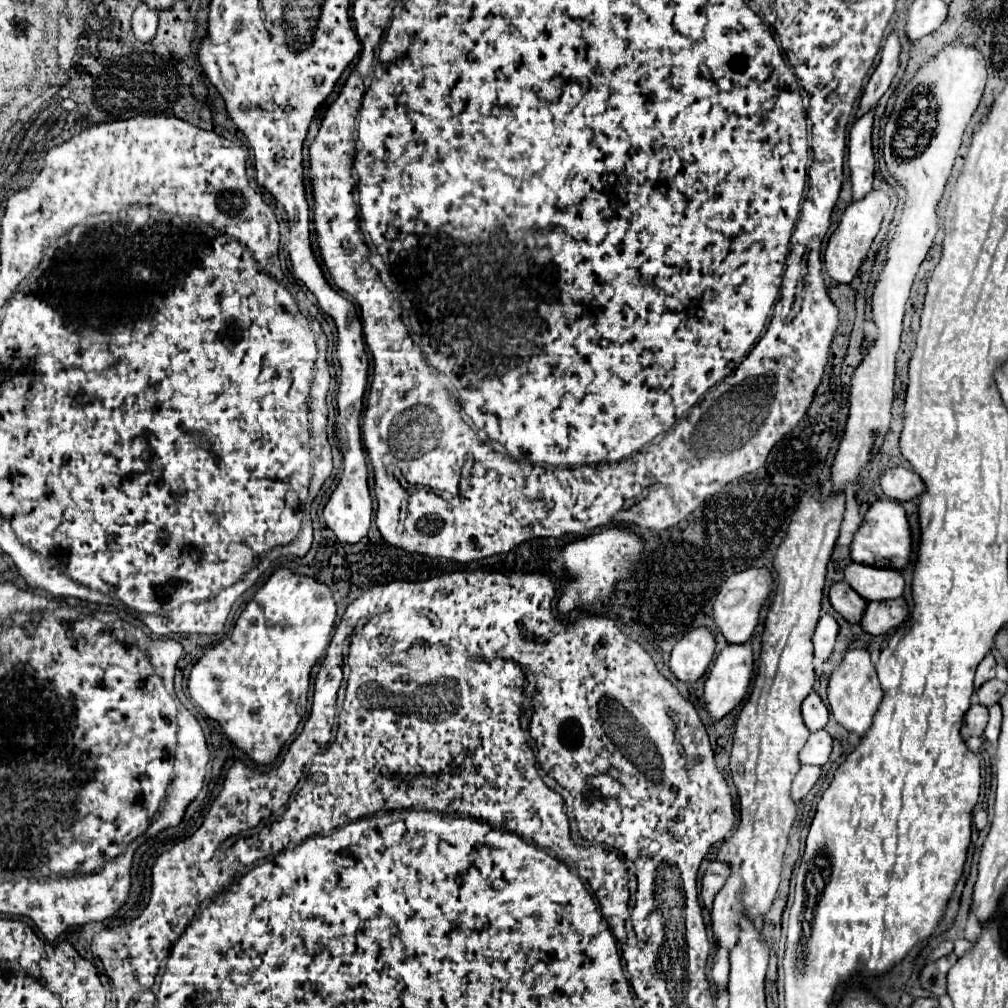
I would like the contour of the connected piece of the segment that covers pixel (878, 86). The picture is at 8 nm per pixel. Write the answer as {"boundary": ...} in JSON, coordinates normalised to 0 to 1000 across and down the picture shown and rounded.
{"boundary":[[[886,30],[876,46],[874,52],[874,62],[870,63],[870,67],[866,69],[860,85],[858,85],[858,93],[854,97],[854,105],[850,115],[854,115],[856,111],[860,111],[860,107],[870,105],[870,99],[876,95],[876,91],[882,87],[890,67],[892,67],[892,54],[894,54],[894,42],[892,42],[892,32]]]}

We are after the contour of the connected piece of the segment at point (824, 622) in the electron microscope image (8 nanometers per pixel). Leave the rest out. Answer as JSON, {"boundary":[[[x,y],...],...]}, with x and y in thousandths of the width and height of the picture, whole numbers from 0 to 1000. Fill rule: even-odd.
{"boundary":[[[816,609],[813,619],[811,619],[811,625],[809,625],[809,631],[807,631],[807,639],[809,639],[809,653],[813,657],[820,657],[824,647],[826,647],[826,641],[828,641],[828,635],[830,635],[830,627],[832,627],[832,619],[826,611],[822,609]]]}

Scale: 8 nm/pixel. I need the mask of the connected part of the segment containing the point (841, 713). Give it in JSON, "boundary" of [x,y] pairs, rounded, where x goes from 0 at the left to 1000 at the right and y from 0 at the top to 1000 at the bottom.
{"boundary":[[[846,643],[838,649],[834,661],[824,669],[822,679],[820,679],[820,690],[822,690],[822,698],[824,698],[824,706],[828,710],[828,714],[842,726],[848,726],[852,732],[856,732],[864,718],[866,718],[866,710],[876,694],[876,685],[872,681],[870,675],[870,667],[868,661],[862,655],[862,647],[856,643]]]}

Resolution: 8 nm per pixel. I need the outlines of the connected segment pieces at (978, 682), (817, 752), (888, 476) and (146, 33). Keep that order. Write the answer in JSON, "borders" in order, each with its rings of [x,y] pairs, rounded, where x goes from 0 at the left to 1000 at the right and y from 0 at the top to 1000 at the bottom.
{"borders":[[[[979,649],[973,655],[973,659],[969,661],[969,667],[967,667],[967,685],[971,685],[983,673],[987,673],[987,653],[985,653],[985,649]]],[[[811,724],[803,730],[799,742],[795,744],[795,758],[811,758],[818,760],[826,746],[826,732],[818,724]]],[[[892,462],[880,466],[874,472],[874,484],[882,494],[900,498],[900,496],[910,496],[916,490],[918,480],[906,466]]],[[[138,4],[136,10],[132,12],[132,32],[136,36],[136,40],[140,42],[150,42],[154,38],[154,30],[156,30],[156,22],[158,22],[158,12],[154,12],[154,8],[150,8],[148,4]]]]}

